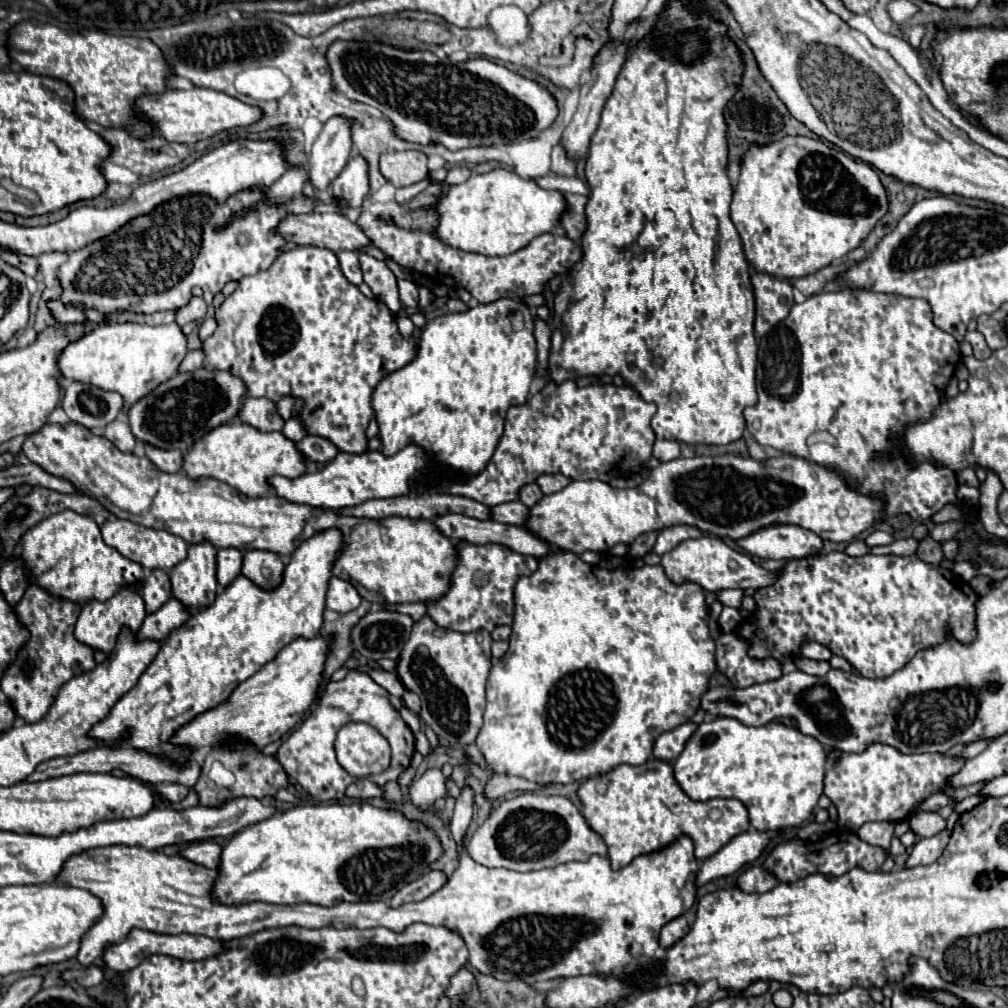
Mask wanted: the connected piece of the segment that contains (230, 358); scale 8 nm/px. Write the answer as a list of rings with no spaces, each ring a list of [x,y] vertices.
[[[295,247],[295,249],[283,251],[277,257],[277,261],[267,271],[259,271],[257,275],[249,275],[249,277],[241,279],[239,285],[237,285],[237,289],[215,311],[215,321],[217,321],[215,333],[211,337],[207,337],[203,341],[203,345],[201,345],[201,351],[205,353],[205,369],[211,369],[211,371],[229,371],[231,375],[237,375],[245,383],[249,397],[265,397],[265,399],[269,399],[273,403],[279,401],[279,399],[283,399],[283,397],[299,397],[299,399],[303,399],[303,409],[299,413],[299,421],[303,423],[305,433],[307,435],[325,437],[339,451],[345,451],[345,453],[365,453],[365,449],[367,449],[365,429],[367,429],[367,423],[373,417],[371,393],[373,393],[373,389],[377,387],[377,383],[385,375],[389,375],[389,373],[405,367],[407,363],[411,363],[415,359],[415,355],[417,355],[417,339],[421,335],[421,331],[415,329],[409,337],[403,337],[399,333],[395,313],[389,311],[389,307],[385,307],[385,303],[381,303],[381,299],[367,299],[359,291],[359,287],[351,285],[345,279],[345,275],[341,273],[341,267],[339,267],[339,261],[337,261],[335,253],[329,251],[329,249],[321,249],[321,247]]]

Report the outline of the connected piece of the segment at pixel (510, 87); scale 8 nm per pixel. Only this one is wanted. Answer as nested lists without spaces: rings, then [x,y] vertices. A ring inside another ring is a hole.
[[[335,41],[327,51],[335,91],[381,109],[387,119],[395,125],[395,133],[415,143],[443,143],[451,151],[471,145],[499,145],[525,139],[537,139],[557,117],[557,105],[553,95],[539,83],[529,81],[505,65],[489,59],[469,59],[467,63],[453,63],[439,59],[431,51],[401,51],[383,43],[357,43],[357,41]]]

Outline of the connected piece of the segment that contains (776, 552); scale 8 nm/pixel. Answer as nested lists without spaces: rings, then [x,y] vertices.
[[[771,525],[737,543],[763,559],[801,559],[823,551],[823,539],[797,525]]]

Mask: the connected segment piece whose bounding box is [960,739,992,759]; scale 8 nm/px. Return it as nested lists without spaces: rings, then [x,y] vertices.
[[[982,739],[981,741],[978,741],[977,743],[973,743],[971,745],[968,745],[962,751],[960,756],[965,759],[973,758],[973,757],[977,756],[979,753],[983,752],[987,748],[987,745],[989,745],[989,743],[991,741],[992,740],[990,740],[990,739]]]

